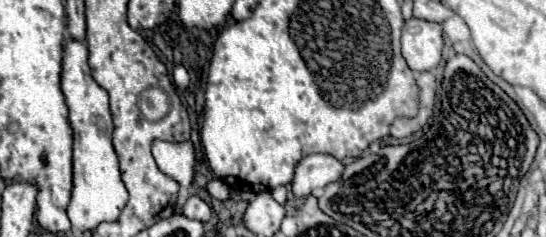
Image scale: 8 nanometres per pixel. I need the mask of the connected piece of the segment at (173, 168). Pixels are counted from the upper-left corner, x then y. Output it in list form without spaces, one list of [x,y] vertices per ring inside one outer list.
[[[156,140],[152,146],[152,154],[156,158],[158,168],[172,176],[174,180],[180,182],[180,198],[178,198],[178,208],[174,208],[178,214],[182,212],[182,206],[186,198],[192,194],[192,174],[194,174],[194,148],[190,142],[182,144],[170,144],[170,142],[160,142]]]

